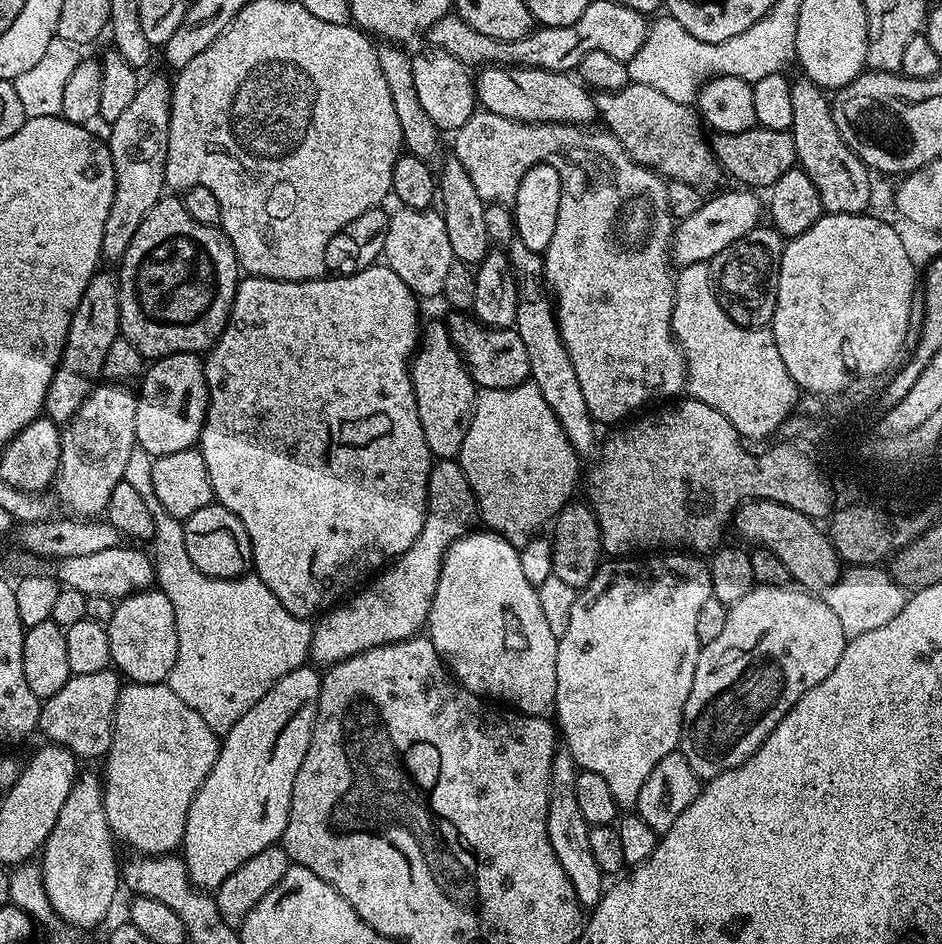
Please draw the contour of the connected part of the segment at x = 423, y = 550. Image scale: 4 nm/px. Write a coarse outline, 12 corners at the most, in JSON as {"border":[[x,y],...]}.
{"border":[[437,459],[410,550],[313,623],[311,663],[397,644],[428,623],[446,550],[477,520]]}

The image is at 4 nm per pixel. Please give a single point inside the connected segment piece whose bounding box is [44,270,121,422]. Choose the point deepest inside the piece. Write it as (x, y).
(94, 327)

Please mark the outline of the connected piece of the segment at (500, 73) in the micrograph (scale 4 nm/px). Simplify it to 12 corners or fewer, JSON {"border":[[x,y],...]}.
{"border":[[484,66],[485,112],[588,126],[595,95],[575,75]]}

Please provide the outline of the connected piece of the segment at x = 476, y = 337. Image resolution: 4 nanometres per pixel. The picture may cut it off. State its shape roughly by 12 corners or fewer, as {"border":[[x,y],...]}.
{"border":[[456,310],[452,345],[477,389],[531,377],[515,327],[487,328]]}

